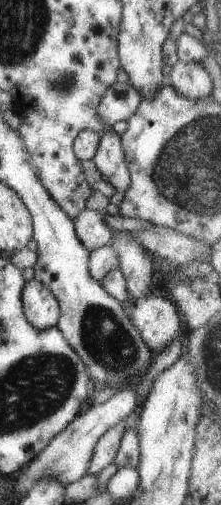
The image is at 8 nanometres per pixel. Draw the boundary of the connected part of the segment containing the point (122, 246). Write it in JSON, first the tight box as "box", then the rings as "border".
{"box":[109,232,152,298],"border":[[[112,232],[109,243],[119,259],[121,275],[130,298],[142,298],[148,295],[150,277],[152,277],[152,256],[128,232]]]}

